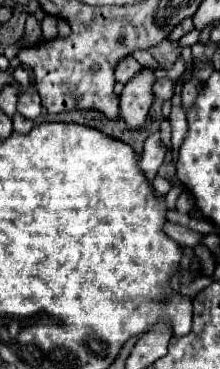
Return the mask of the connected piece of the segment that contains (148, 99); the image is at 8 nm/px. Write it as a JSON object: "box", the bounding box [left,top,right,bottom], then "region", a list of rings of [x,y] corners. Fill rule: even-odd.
{"box":[120,68,156,130],"region":[[[142,68],[134,76],[134,80],[130,80],[124,86],[120,94],[120,114],[130,130],[138,130],[144,124],[146,114],[154,100],[152,92],[154,82],[156,82],[156,72],[152,68]]]}

